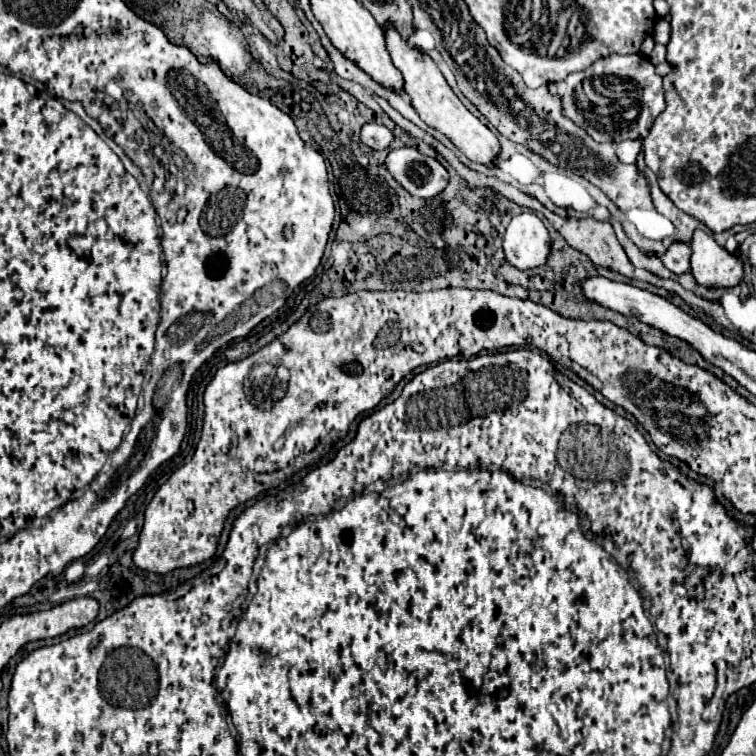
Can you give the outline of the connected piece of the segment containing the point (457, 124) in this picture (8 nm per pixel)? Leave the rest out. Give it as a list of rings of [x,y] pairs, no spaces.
[[[390,26],[386,28],[384,34],[386,34],[386,44],[388,44],[388,52],[392,56],[392,62],[394,62],[394,66],[404,76],[404,90],[410,96],[412,106],[418,112],[418,116],[428,126],[432,126],[434,130],[438,130],[446,138],[450,138],[450,142],[462,154],[466,154],[472,162],[494,166],[494,160],[500,154],[500,142],[498,142],[496,134],[492,130],[488,130],[488,126],[484,126],[476,116],[472,116],[468,112],[468,108],[456,98],[456,94],[448,86],[448,82],[444,80],[440,68],[436,66],[436,62],[430,56],[422,54],[416,48],[410,48],[406,44],[406,40],[394,28],[390,28]]]

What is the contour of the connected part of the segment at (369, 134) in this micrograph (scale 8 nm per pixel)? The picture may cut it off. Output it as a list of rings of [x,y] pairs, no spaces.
[[[364,124],[360,130],[360,140],[372,150],[386,150],[394,140],[392,132],[380,124]]]

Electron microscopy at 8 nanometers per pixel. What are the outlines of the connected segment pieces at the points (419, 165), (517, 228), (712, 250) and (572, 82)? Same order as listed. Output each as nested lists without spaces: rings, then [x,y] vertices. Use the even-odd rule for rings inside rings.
[[[414,148],[390,150],[384,164],[394,180],[416,198],[434,198],[448,184],[446,168]]]
[[[524,212],[512,218],[502,246],[508,263],[527,270],[545,264],[550,252],[550,234],[534,212]]]
[[[702,230],[694,232],[692,248],[692,274],[696,282],[708,290],[734,288],[742,280],[742,262],[738,256],[726,252],[712,236]]]
[[[628,54],[628,56],[608,56],[594,62],[590,68],[582,72],[574,72],[566,78],[566,92],[562,96],[564,114],[582,126],[596,142],[622,142],[628,138],[646,138],[654,118],[664,110],[664,92],[662,92],[662,78],[654,72],[652,62],[642,54]]]

